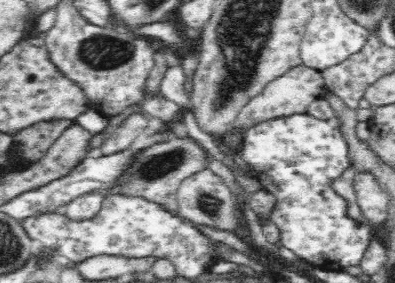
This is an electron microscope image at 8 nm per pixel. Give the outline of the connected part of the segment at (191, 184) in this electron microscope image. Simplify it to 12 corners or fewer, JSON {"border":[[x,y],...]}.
{"border":[[207,168],[175,193],[188,221],[233,233],[240,201]]}

